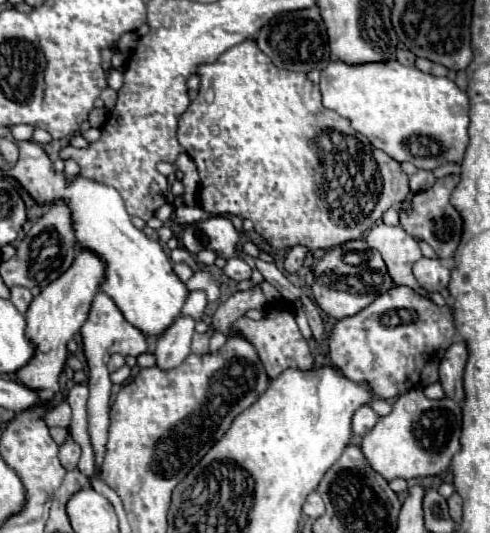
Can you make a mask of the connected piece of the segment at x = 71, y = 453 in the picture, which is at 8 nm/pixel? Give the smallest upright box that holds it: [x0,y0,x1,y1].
[60,441,80,471]

